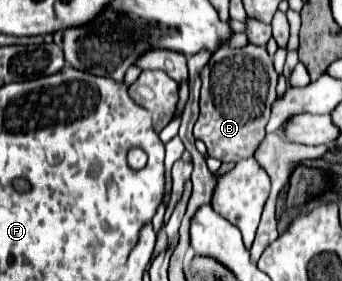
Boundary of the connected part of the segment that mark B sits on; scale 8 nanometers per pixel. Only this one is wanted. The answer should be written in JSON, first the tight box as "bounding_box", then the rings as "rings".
{"bounding_box":[193,45,278,163],"rings":[[[246,45],[244,49],[220,47],[208,65],[202,69],[200,117],[193,128],[196,139],[204,141],[208,155],[222,163],[238,163],[254,155],[264,139],[264,127],[270,117],[272,101],[276,99],[278,75],[266,47]]]}

